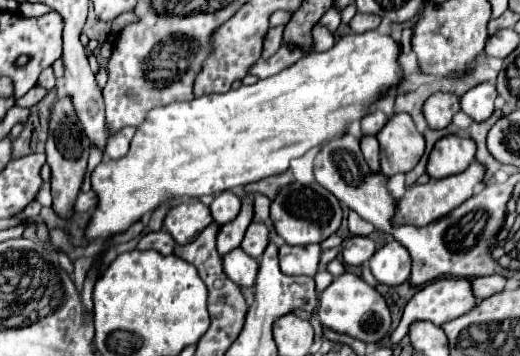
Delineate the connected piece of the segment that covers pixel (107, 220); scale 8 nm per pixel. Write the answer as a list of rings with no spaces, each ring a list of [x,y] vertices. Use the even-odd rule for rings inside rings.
[[[349,33],[333,49],[307,53],[295,65],[255,85],[151,109],[137,127],[127,155],[102,161],[91,174],[93,189],[99,189],[100,206],[87,223],[85,239],[107,241],[167,199],[183,195],[199,199],[283,173],[291,159],[343,135],[391,85],[401,81],[397,57],[399,43],[391,35]]]

